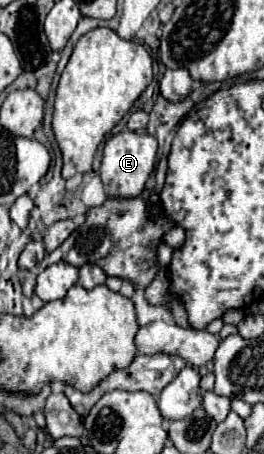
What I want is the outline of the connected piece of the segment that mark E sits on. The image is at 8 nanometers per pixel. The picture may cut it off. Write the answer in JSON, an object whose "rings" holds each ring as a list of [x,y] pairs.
{"rings":[[[122,130],[118,134],[112,134],[104,144],[104,156],[100,164],[100,178],[106,194],[120,198],[138,196],[144,190],[146,180],[156,166],[156,150],[158,150],[156,138],[150,134],[138,134],[132,130]]]}

